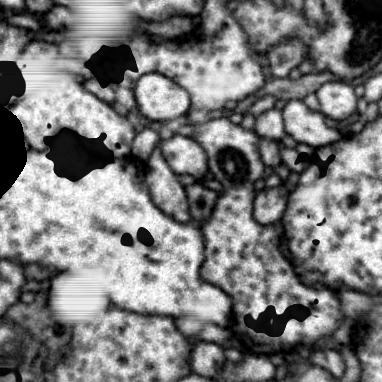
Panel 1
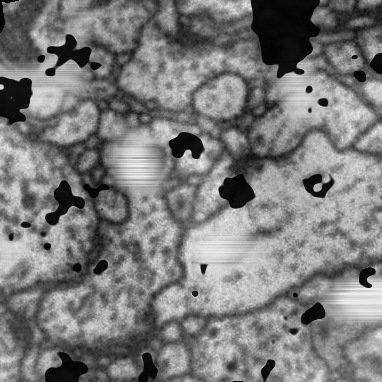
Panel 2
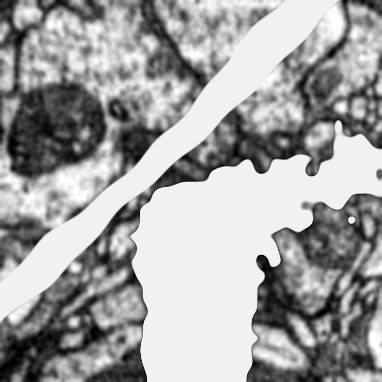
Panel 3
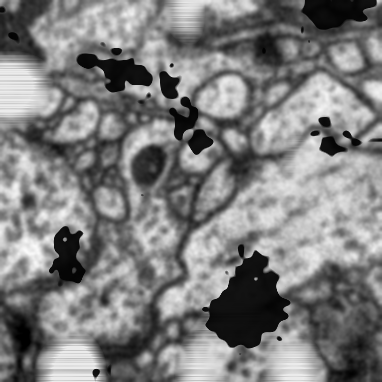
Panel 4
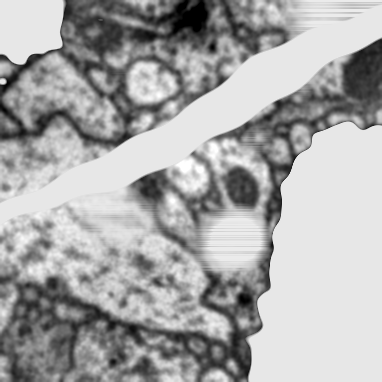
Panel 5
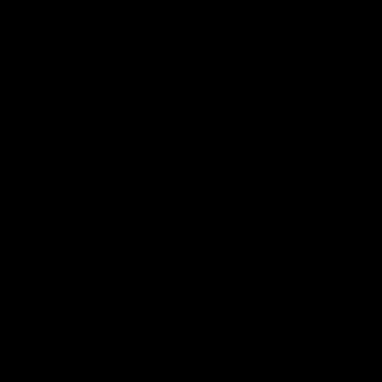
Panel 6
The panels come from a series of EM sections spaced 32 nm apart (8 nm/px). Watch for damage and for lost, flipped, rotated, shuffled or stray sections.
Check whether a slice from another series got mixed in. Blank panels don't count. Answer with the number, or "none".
3

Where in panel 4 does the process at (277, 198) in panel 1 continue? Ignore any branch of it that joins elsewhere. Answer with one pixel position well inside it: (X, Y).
(109, 201)

